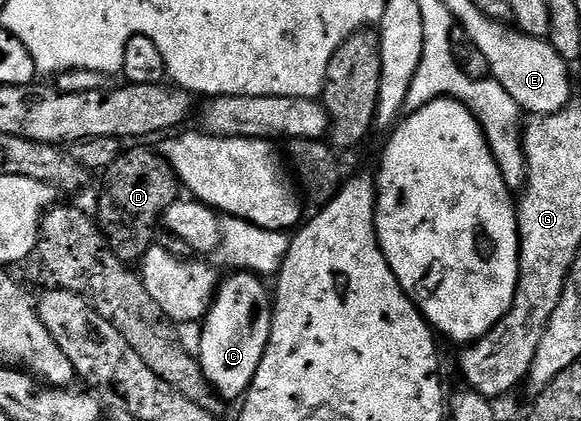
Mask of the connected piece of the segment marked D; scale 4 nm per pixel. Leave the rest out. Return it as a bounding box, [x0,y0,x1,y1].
[97,146,181,266]

